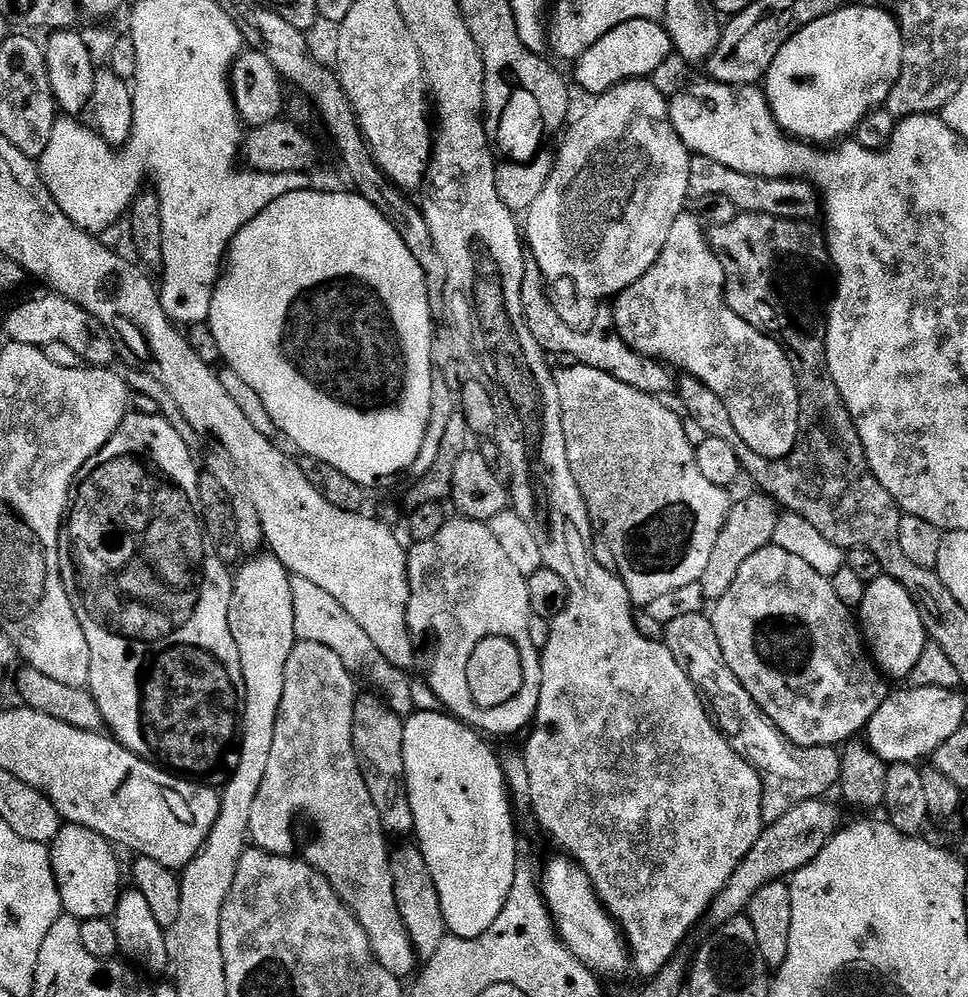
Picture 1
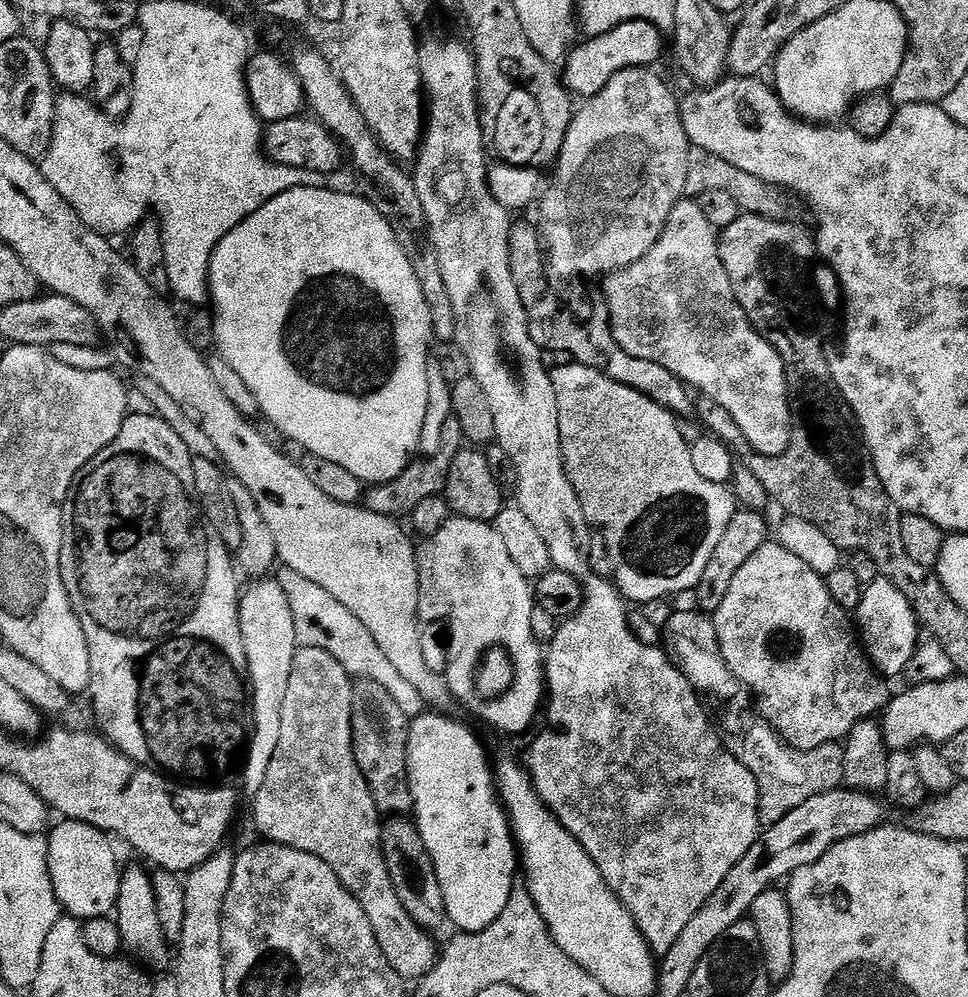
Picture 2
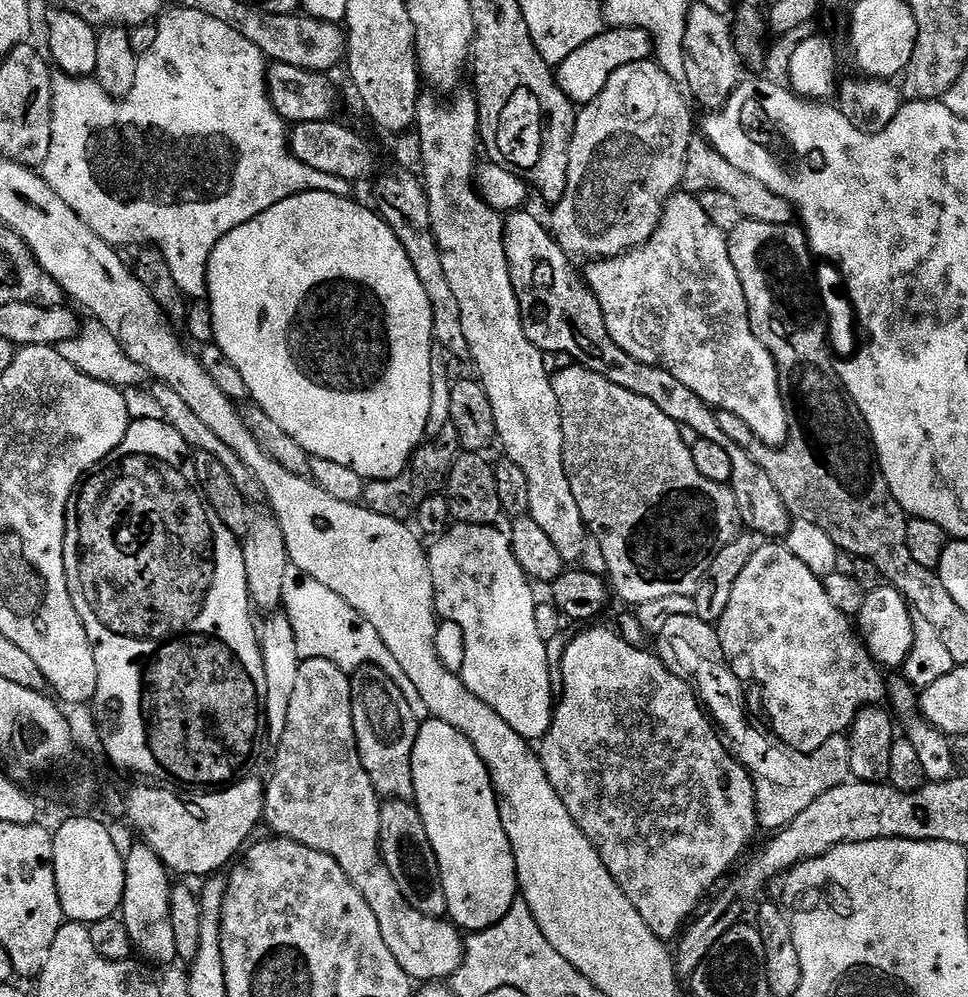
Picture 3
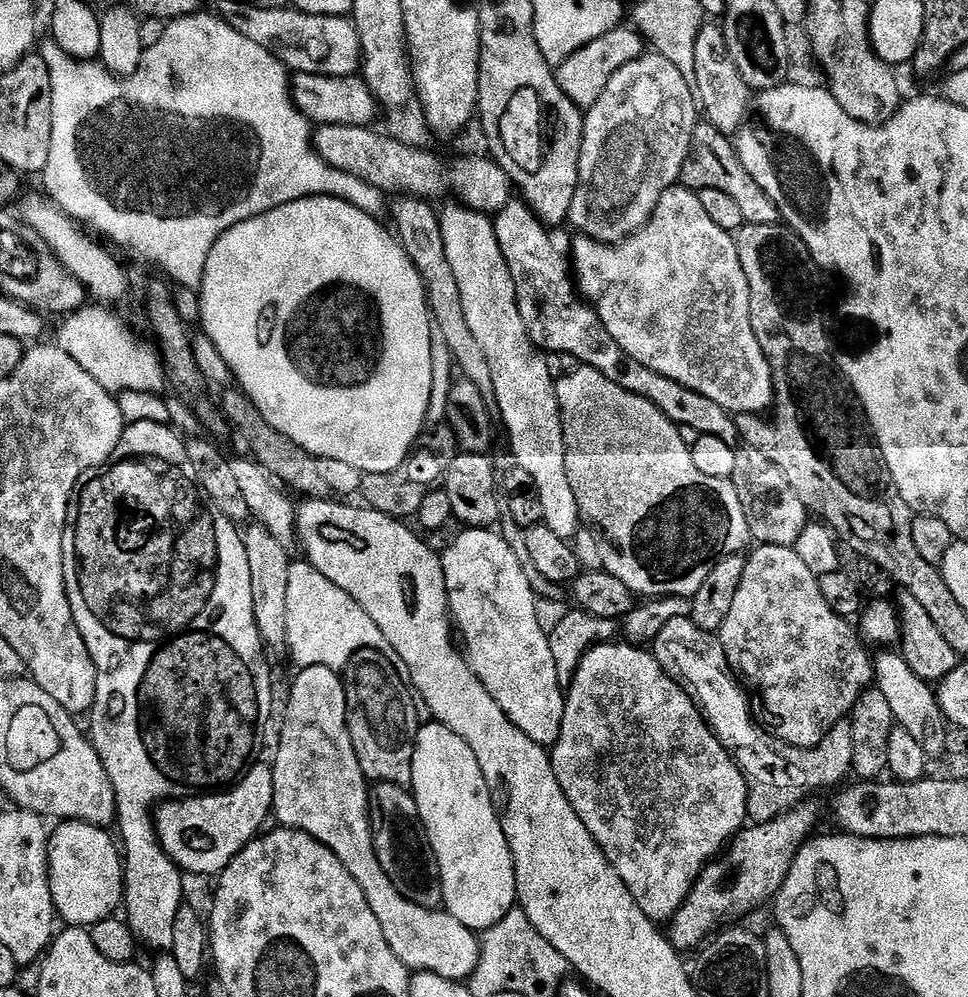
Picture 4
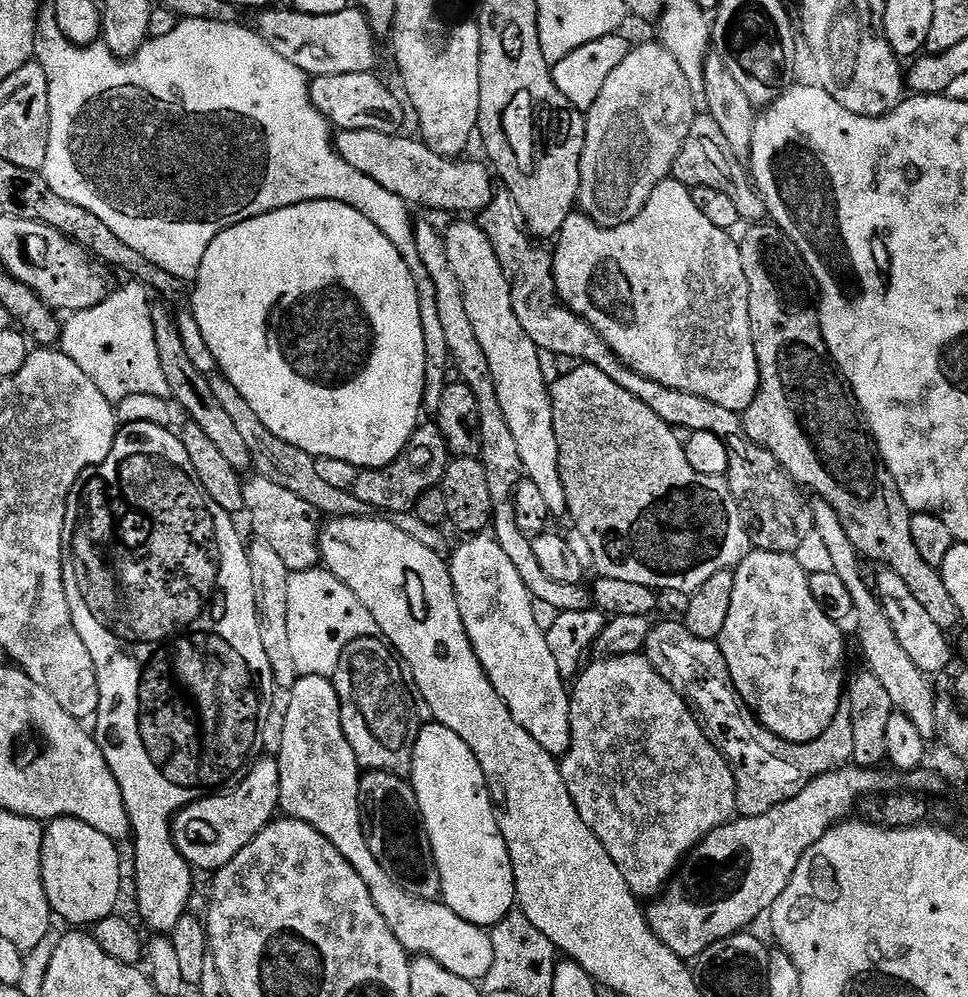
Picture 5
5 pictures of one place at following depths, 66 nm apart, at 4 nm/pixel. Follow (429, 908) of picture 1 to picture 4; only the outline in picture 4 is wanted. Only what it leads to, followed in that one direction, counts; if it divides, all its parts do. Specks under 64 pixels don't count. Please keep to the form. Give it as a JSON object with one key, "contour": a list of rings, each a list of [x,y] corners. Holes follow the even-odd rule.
{"contour":[[[393,784],[371,785],[368,813],[372,823],[372,841],[382,870],[392,877],[392,884],[410,902],[423,908],[439,909],[444,902],[442,878],[434,846],[430,846],[416,797],[408,788]]]}

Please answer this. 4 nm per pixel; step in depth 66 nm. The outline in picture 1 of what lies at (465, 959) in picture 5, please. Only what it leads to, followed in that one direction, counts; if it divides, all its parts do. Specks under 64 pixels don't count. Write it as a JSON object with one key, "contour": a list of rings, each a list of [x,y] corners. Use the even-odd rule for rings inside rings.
{"contour":[[[301,640],[296,643],[286,662],[286,686],[282,690],[282,706],[274,728],[274,747],[270,750],[266,778],[262,778],[258,798],[254,798],[248,834],[251,843],[263,852],[307,860],[314,870],[322,873],[338,898],[342,898],[358,918],[362,930],[366,930],[366,938],[370,938],[378,962],[382,962],[390,974],[407,978],[417,971],[418,957],[394,898],[390,840],[378,810],[374,810],[374,798],[370,798],[354,750],[354,706],[358,689],[352,680],[355,680],[353,673],[334,650],[318,646],[318,642]]]}

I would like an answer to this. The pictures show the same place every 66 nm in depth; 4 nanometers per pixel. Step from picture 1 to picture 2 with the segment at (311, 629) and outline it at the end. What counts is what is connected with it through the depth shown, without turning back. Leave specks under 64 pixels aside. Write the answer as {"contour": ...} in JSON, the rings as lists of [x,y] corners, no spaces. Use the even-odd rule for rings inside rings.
{"contour":[[[281,571],[278,579],[282,590],[290,598],[290,610],[294,610],[294,630],[296,631],[296,642],[300,648],[313,648],[314,650],[326,650],[348,671],[348,675],[361,680],[373,680],[378,682],[386,690],[394,693],[398,706],[410,718],[423,716],[426,712],[426,705],[422,694],[414,690],[414,686],[402,675],[398,669],[390,663],[390,658],[382,654],[378,642],[374,642],[370,630],[334,598],[334,594],[326,594],[318,582],[310,582],[310,578],[302,578],[302,574]]]}

